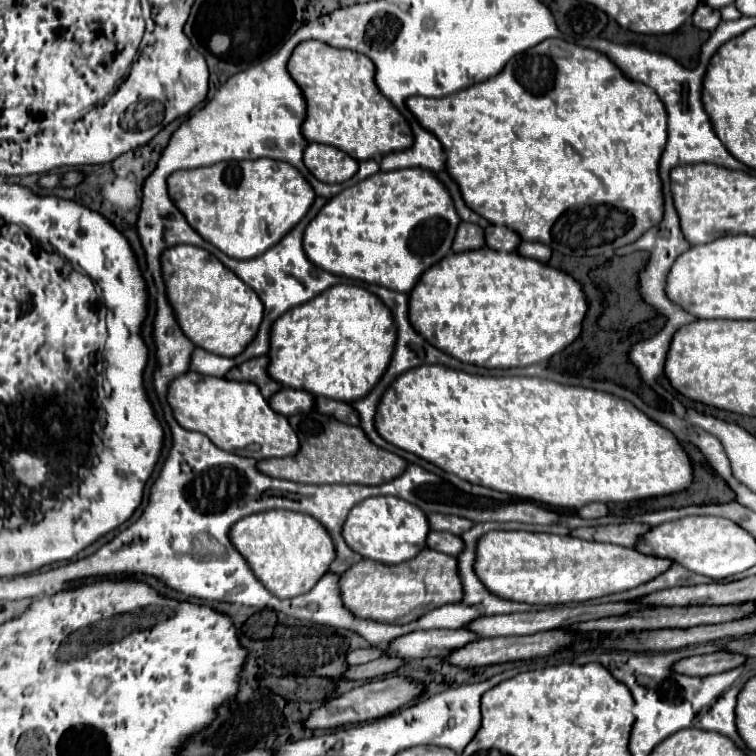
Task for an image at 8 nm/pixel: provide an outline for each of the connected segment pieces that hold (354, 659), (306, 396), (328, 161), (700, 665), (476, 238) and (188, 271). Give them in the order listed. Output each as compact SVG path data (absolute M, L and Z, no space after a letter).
M370 647L370 649L356 649L352 653L348 653L348 665L360 665L360 663L368 663L376 657L382 657L384 651L382 647Z
M282 387L278 393L274 393L274 397L270 397L270 407L280 413L280 415L296 415L296 413L310 413L314 399L310 393L302 391L302 389L290 389L290 387Z
M310 143L304 149L304 165L322 183L344 183L358 171L356 159L320 143Z
M716 651L716 653L710 653L710 655L698 655L698 657L680 659L678 663L672 665L672 671L682 673L682 675L704 677L704 675L714 675L714 673L734 669L734 667L742 665L744 661L746 661L746 657L742 657L742 655Z
M462 223L458 225L458 233L454 237L452 251L470 251L484 245L484 233L474 223Z
M176 245L162 251L160 257L162 279L166 285L166 297L174 309L174 317L182 333L214 355L236 357L254 339L264 305L258 295L242 285L242 279L234 277L214 255L194 245Z

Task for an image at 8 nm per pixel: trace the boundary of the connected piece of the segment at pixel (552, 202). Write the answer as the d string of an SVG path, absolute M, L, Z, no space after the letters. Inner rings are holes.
M546 39L540 45L528 49L526 53L510 59L502 73L496 77L482 81L478 85L472 85L468 89L462 89L458 93L452 93L450 97L440 99L428 99L428 97L410 97L406 101L406 107L412 111L412 115L418 119L426 131L434 133L438 141L444 147L446 157L446 171L450 177L458 183L464 203L484 219L496 225L510 227L520 235L522 241L538 241L552 247L552 251L558 251L562 255L578 255L578 253L612 253L618 247L624 247L628 243L634 243L646 229L658 225L662 221L662 183L658 177L658 161L666 145L666 125L668 115L658 99L658 95L648 89L646 85L634 83L622 75L622 71L608 61L606 55L586 49L562 39Z

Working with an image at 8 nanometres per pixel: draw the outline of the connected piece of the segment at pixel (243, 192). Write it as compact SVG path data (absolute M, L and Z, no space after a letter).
M254 159L254 161L224 161L212 167L196 167L174 171L168 177L168 195L172 203L186 217L188 225L198 231L198 235L218 247L232 259L252 259L262 255L266 249L276 245L310 209L316 195L302 173L284 161L274 159Z

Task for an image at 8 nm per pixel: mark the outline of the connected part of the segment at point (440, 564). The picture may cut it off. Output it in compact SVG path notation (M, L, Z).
M422 549L418 557L404 561L402 565L384 565L370 559L358 561L352 569L340 575L340 597L346 609L350 609L350 613L358 619L402 625L416 621L426 611L460 601L462 585L454 557L432 549Z

